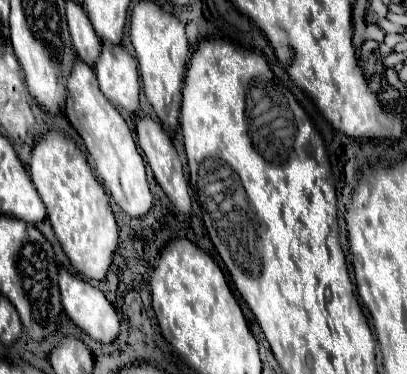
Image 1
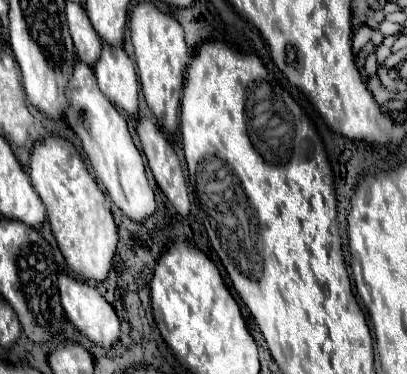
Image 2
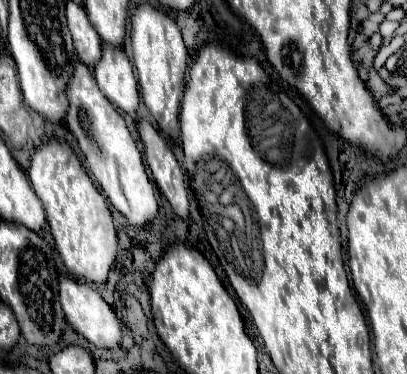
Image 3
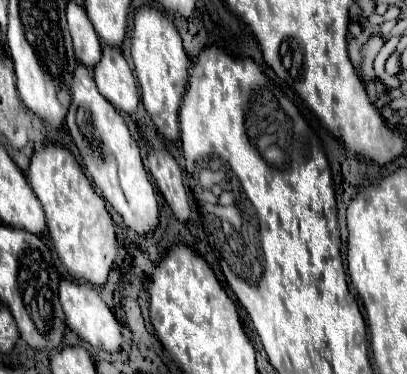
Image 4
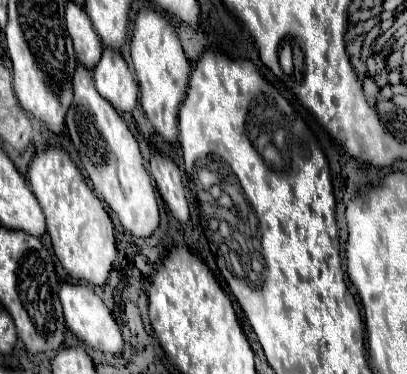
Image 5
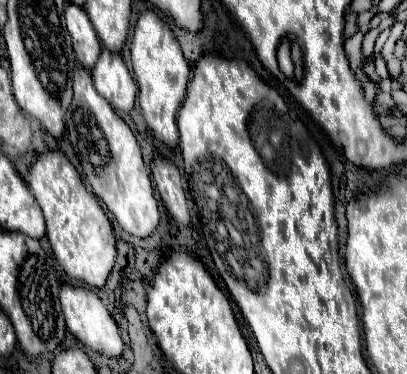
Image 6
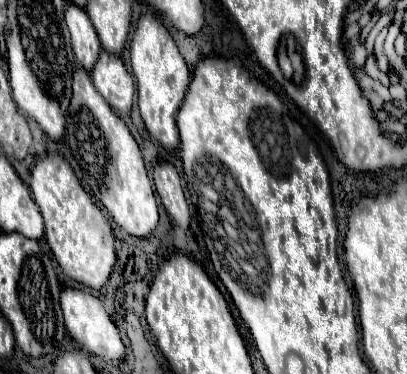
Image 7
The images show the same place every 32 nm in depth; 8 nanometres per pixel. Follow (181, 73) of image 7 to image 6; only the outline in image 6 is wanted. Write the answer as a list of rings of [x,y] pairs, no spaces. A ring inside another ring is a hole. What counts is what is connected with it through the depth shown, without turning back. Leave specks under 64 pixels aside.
[[[152,10],[142,12],[134,26],[134,36],[130,44],[132,52],[132,70],[138,84],[138,104],[142,116],[154,138],[162,140],[166,146],[174,148],[178,144],[176,112],[186,96],[186,84],[190,80],[190,66],[182,56],[182,50],[166,26],[166,22]]]

